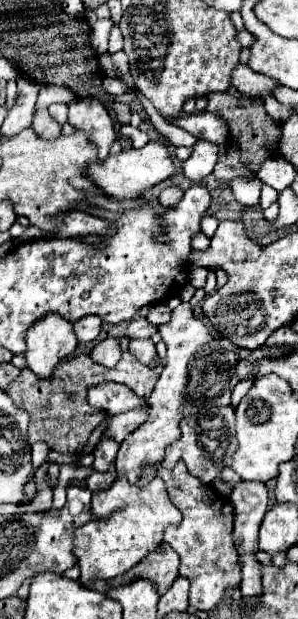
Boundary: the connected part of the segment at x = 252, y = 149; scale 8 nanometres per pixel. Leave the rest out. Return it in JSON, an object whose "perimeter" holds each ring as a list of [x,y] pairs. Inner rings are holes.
{"perimeter":[[[212,93],[208,95],[206,111],[222,117],[230,129],[230,141],[240,147],[240,161],[250,171],[258,171],[266,159],[272,157],[272,145],[280,139],[280,125],[266,113],[264,101],[258,97],[234,97],[230,93]]]}

